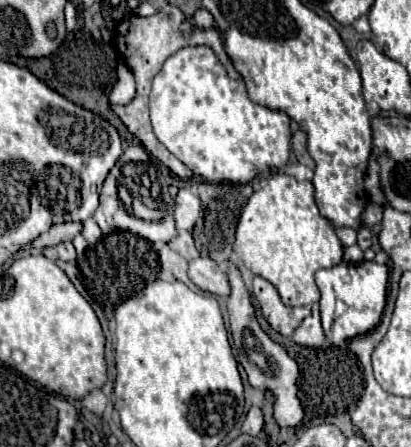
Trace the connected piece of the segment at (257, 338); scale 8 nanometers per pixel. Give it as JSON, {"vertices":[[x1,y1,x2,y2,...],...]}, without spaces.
{"vertices":[[228,260,228,280,230,280,230,296,228,296,228,314,230,314,230,332,238,350,238,360,244,366,248,380,254,388,260,390,272,390,276,394,276,404,274,404,274,418,280,426,298,426,304,418,304,410,302,410,302,402,298,400,296,392,298,392,298,378,300,378,300,370,296,360,292,360,288,356,288,352,272,342,266,332,260,328,256,316,254,316,254,306,250,302,250,290,242,278,240,266,236,264,236,260]]}

